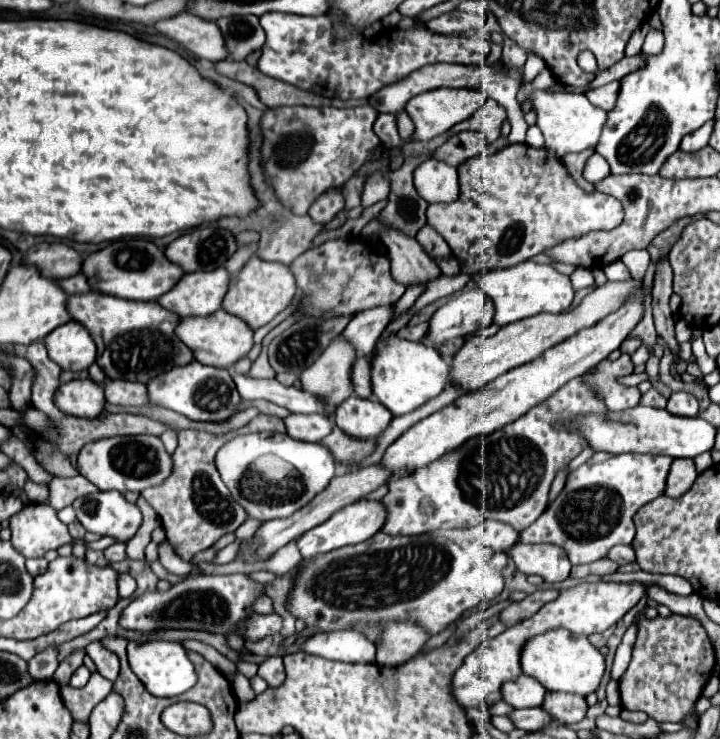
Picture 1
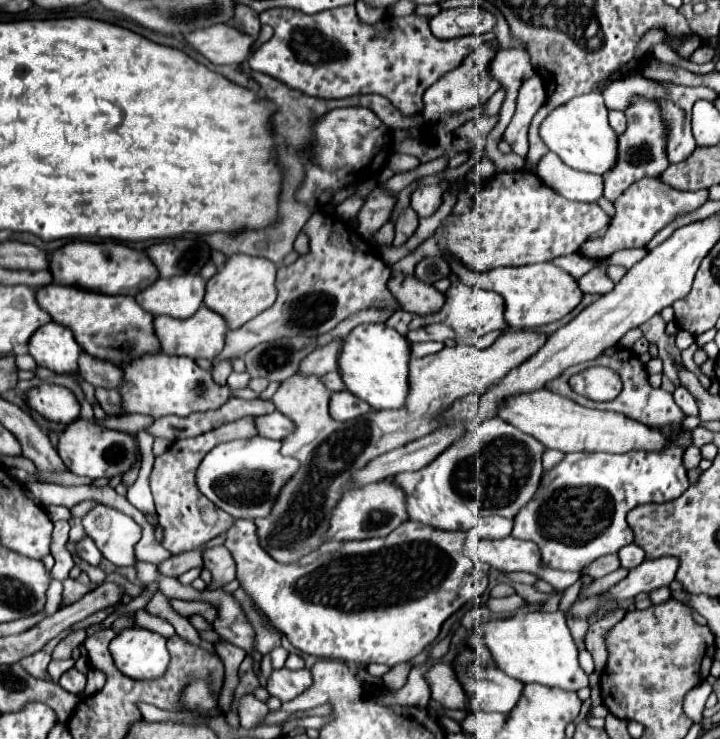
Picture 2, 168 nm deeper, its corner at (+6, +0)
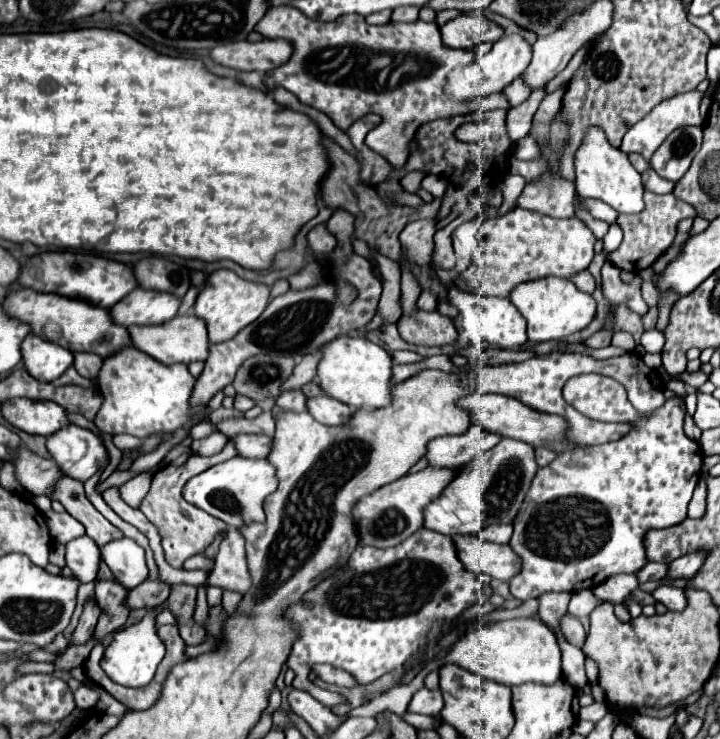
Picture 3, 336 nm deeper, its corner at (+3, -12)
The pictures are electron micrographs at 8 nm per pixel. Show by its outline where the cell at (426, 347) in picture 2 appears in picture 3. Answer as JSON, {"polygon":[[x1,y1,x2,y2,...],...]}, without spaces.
{"polygon":[[392,352,392,358,396,364,418,364,418,362,426,360,424,356,416,354,416,352]]}

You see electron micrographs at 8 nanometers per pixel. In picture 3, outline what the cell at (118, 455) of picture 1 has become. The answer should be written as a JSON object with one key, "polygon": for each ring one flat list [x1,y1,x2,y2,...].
{"polygon":[[76,424,52,434,46,442,46,448,60,470,80,482,90,480,106,466,108,460,104,442,92,430,80,428]]}

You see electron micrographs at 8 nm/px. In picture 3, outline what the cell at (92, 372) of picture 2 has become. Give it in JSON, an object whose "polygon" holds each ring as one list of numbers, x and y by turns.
{"polygon":[[78,352,74,354,74,368,78,370,80,376,94,380,102,368,102,358,96,354,88,354,88,352]]}

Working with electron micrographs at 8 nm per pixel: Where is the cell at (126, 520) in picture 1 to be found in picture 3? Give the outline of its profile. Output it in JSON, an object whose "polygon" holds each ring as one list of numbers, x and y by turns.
{"polygon":[[118,538,110,544,100,546,102,560,112,570,114,578,128,590,136,588,146,580,148,568,144,562,144,548,138,546,132,538]]}

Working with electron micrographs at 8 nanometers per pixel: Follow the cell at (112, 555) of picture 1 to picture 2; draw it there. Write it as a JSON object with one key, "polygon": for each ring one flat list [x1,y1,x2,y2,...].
{"polygon":[[89,536,81,538,81,540,75,544,75,554,77,554,83,562,87,562,87,564,91,564,91,566,99,566,99,562,101,562,101,558,103,558,103,554,99,552,99,548,93,544,93,540,91,540]]}

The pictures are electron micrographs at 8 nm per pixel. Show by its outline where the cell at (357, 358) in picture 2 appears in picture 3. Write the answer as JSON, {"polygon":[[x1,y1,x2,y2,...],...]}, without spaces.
{"polygon":[[340,336,322,348,322,360,318,364,316,378,320,380,320,386,328,396,356,410,378,410,386,408,392,402,392,366,392,354,370,342,368,338]]}

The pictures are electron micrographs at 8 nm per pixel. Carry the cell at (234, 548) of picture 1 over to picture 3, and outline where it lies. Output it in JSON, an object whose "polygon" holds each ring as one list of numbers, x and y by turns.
{"polygon":[[156,606,156,608,148,610,146,616,138,624,114,634,114,640,106,648,104,658,102,658,102,668,110,680,114,680,116,684,128,686,128,688,144,688,146,684,150,684,158,664,162,662,162,658,166,654,166,648,156,632,156,616,160,612,162,612,162,606]]}

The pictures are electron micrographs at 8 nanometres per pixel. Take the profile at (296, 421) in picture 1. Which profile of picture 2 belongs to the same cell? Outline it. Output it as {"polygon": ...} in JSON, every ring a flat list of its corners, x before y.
{"polygon":[[273,412,267,416,257,416,255,428,257,428,257,434,263,438,283,440,291,432,291,422,281,412]]}

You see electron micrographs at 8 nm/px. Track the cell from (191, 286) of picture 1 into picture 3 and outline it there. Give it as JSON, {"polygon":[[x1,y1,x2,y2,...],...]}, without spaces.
{"polygon":[[138,288,136,292,130,292,126,300,120,300,114,304,112,318,122,326,134,326,134,324,164,324,172,320,180,310,182,298,166,292,156,290,144,290]]}

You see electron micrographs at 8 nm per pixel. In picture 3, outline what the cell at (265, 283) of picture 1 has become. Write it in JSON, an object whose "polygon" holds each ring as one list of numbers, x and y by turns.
{"polygon":[[216,270,208,276,206,286,196,298,194,312,198,318,206,322,208,336,212,342,224,342,230,340,234,334,238,334,242,328,252,324,268,306,270,302,270,286,242,280,232,270]]}

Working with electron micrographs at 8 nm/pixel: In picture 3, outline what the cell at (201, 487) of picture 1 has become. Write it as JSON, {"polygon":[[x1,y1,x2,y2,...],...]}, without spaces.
{"polygon":[[228,440,224,450,214,454,214,456,198,456,198,454,192,454,182,466,164,466,160,468,156,474,154,474,154,480,152,480,152,486,150,486,150,492,146,494,144,502,140,504,140,510,146,514,146,518,158,526,160,530,160,536,162,536,162,546,164,546,164,554,166,554,166,562,174,568,182,568,182,564,196,556,196,554,202,554,204,548,208,548,222,532,228,530,226,524,222,524,222,520,202,512,200,508,194,508,192,504,188,504,182,496,182,488,184,484,194,478,196,474,208,470,210,466,218,464,218,462,226,462,228,458,234,458,238,456,238,450,234,448,234,442]]}

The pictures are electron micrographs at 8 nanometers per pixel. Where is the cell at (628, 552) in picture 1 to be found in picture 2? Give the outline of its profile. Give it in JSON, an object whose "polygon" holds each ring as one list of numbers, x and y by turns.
{"polygon":[[629,544,619,550,619,560,621,560,623,568,633,570,635,566,639,566,645,560,645,552,637,544]]}

